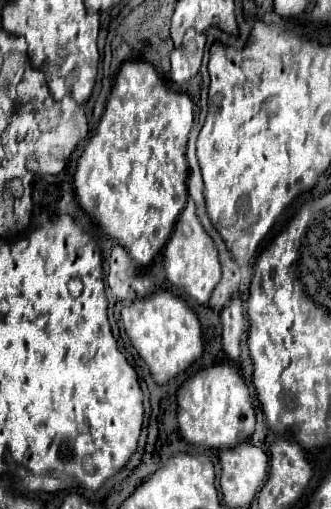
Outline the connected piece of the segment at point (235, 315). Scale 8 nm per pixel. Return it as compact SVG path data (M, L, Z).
M236 293L234 301L230 301L230 305L226 305L226 309L222 309L220 313L220 321L222 321L222 345L226 355L232 361L238 361L240 355L240 339L246 331L246 323L244 323L244 313L242 313L242 297Z

